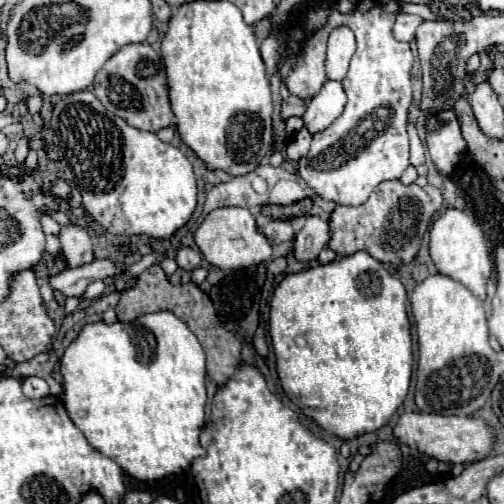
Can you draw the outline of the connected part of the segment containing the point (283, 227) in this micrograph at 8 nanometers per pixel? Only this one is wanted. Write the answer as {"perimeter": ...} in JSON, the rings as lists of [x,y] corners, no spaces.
{"perimeter":[[[270,219],[268,223],[264,223],[264,227],[260,229],[272,243],[284,243],[284,241],[292,241],[294,239],[294,229],[288,221],[274,221]]]}

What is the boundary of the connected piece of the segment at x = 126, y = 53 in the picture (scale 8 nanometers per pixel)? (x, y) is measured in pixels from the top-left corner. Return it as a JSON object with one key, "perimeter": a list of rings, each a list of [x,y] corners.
{"perimeter":[[[146,43],[138,45],[124,45],[116,55],[104,63],[94,79],[96,97],[104,103],[104,107],[122,117],[128,125],[144,129],[144,131],[158,131],[174,123],[174,113],[168,101],[168,85],[166,85],[166,71],[160,55]]]}

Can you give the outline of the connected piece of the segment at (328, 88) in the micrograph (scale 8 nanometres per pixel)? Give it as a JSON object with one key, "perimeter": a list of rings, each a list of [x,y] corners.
{"perimeter":[[[328,81],[316,97],[308,101],[308,109],[304,113],[304,125],[314,135],[324,131],[334,119],[338,119],[344,111],[346,93],[340,81]]]}

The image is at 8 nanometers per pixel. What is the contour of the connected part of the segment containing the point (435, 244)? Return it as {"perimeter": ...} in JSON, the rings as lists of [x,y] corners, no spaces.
{"perimeter":[[[446,209],[430,229],[430,257],[440,275],[456,279],[458,283],[468,287],[468,291],[472,291],[472,295],[476,295],[480,301],[486,299],[486,281],[492,273],[492,255],[486,245],[484,229],[476,221],[474,213]]]}

